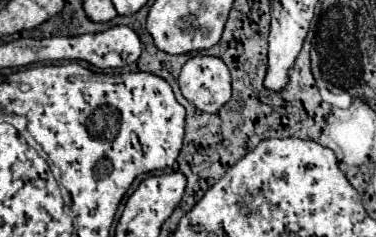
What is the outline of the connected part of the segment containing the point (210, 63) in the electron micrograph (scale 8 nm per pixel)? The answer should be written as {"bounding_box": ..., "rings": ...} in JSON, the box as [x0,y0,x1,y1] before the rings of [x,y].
{"bounding_box":[179,55,231,113],"rings":[[[193,55],[181,69],[179,89],[199,111],[213,113],[231,99],[231,75],[219,57]]]}

